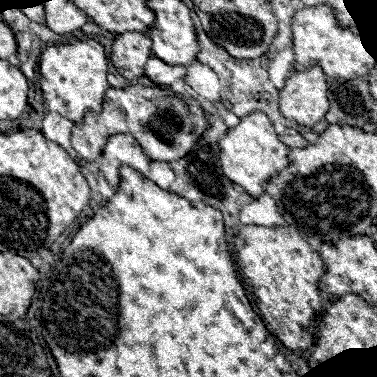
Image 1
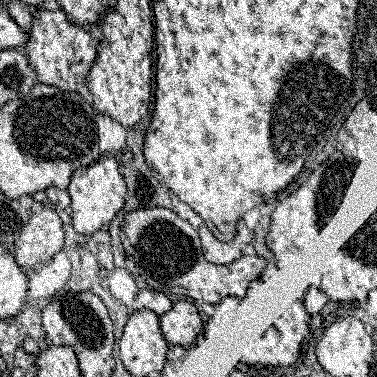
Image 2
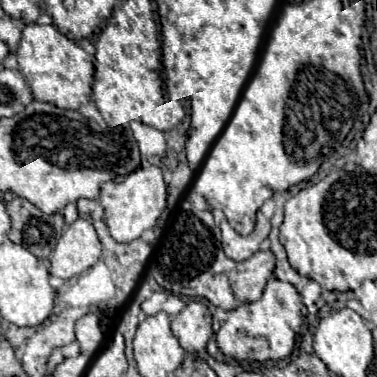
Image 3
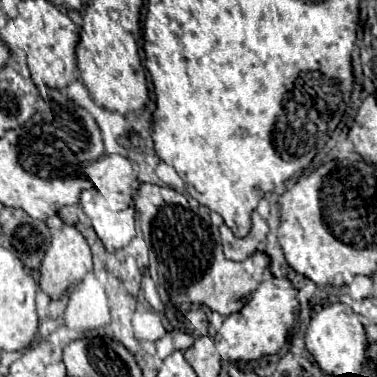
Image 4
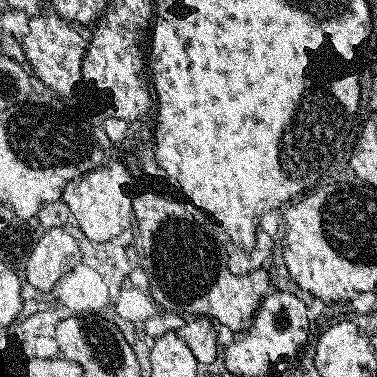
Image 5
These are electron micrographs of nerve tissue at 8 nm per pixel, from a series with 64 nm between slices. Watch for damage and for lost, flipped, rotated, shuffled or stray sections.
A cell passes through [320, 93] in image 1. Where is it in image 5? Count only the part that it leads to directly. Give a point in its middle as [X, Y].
[56, 252]

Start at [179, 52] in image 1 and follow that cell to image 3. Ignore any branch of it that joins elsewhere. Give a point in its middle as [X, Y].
[157, 351]

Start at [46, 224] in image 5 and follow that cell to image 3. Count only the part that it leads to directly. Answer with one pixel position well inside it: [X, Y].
[90, 208]

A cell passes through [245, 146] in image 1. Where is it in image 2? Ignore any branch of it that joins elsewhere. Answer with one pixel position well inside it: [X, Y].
[97, 194]

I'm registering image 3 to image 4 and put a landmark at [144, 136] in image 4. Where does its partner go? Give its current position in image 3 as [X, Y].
[176, 148]

